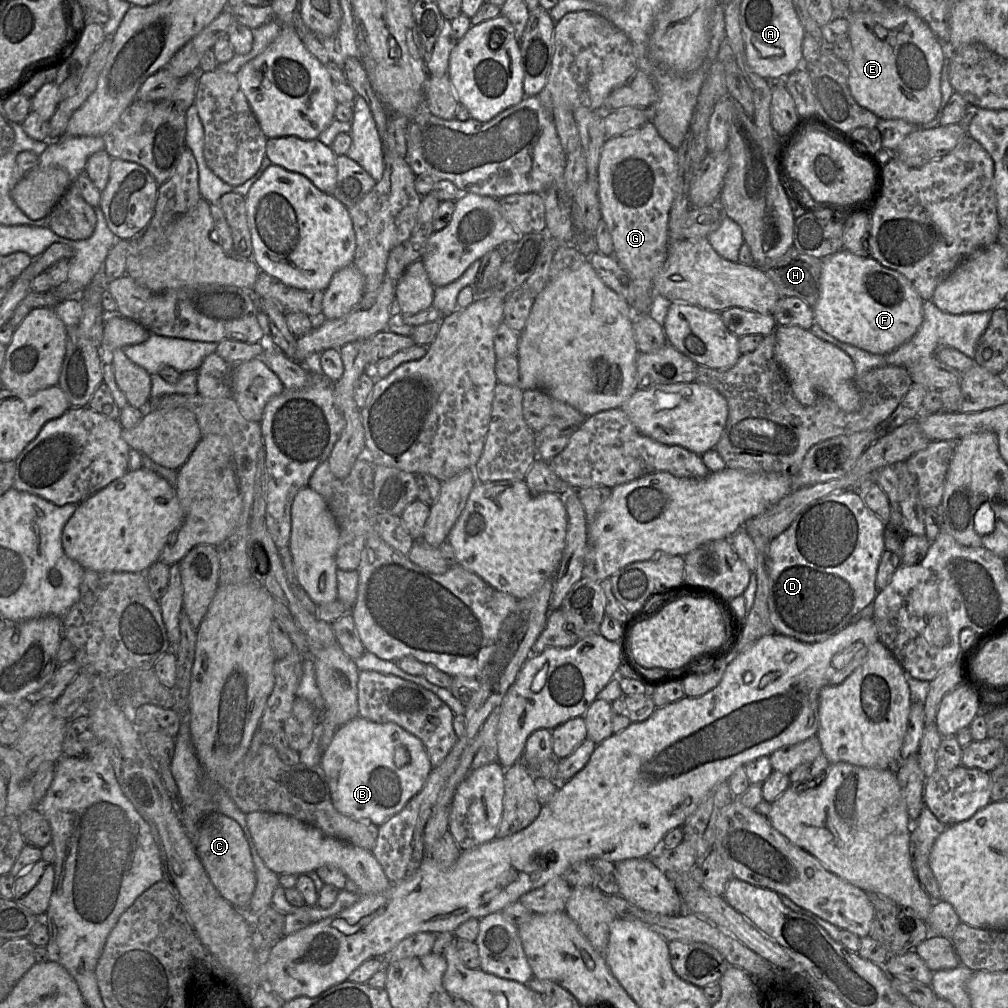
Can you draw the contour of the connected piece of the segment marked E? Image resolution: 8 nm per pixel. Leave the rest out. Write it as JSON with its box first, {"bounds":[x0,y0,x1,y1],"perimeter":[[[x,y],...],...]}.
{"bounds":[846,8,946,126],"perimeter":[[[909,8],[890,13],[849,12],[846,17],[849,19],[849,38],[852,46],[852,55],[846,63],[849,69],[848,85],[855,101],[880,119],[901,119],[920,126],[933,120],[941,104],[940,77],[946,58],[944,45],[940,44],[929,26]]]}

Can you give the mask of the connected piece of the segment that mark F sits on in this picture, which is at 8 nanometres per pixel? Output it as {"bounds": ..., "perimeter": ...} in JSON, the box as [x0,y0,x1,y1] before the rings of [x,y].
{"bounds":[812,249,923,354],"perimeter":[[[841,249],[823,260],[820,297],[812,308],[814,321],[837,340],[873,354],[887,354],[908,341],[923,320],[923,300],[900,273],[881,265],[871,257],[862,257]]]}

